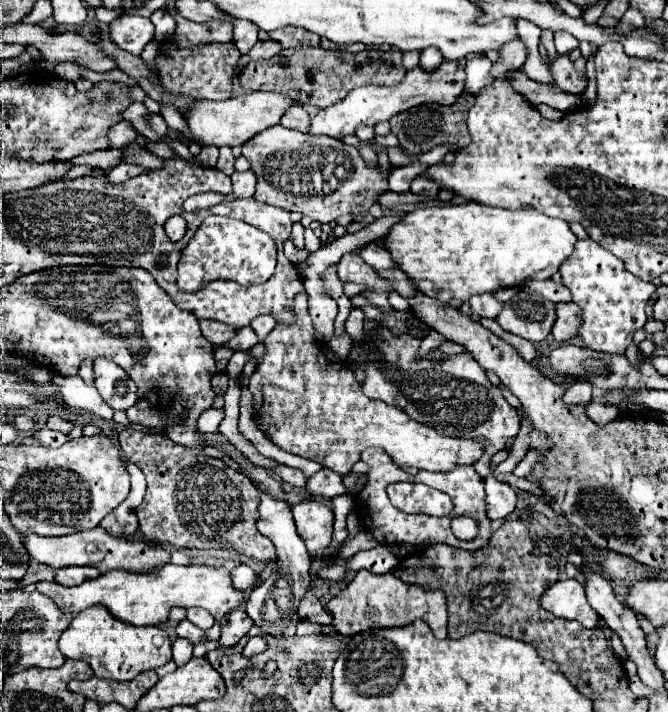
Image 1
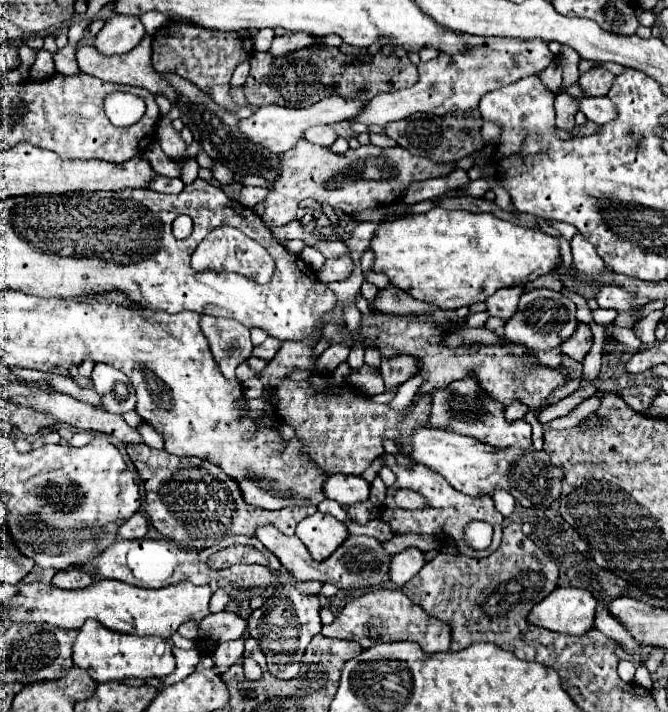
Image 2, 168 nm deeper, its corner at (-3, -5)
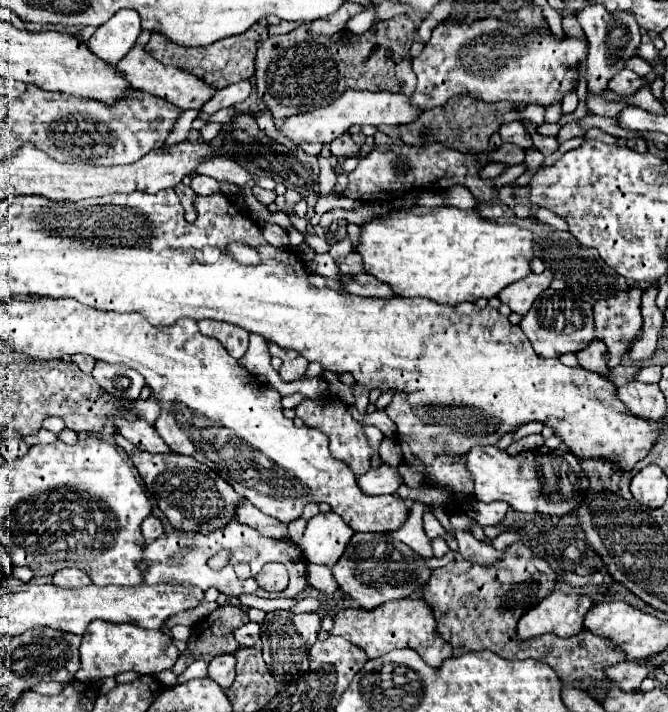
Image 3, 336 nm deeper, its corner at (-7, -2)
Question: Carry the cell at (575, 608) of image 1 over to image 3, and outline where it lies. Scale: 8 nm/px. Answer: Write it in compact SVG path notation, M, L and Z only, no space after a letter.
M554 590L538 606L528 610L518 622L518 640L528 640L546 632L570 638L582 630L584 616L592 608L586 594L564 594Z

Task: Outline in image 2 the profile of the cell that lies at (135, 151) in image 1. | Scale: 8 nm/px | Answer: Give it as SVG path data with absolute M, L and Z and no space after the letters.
M188 159L188 161L182 163L180 167L182 167L182 177L180 177L180 179L184 181L184 185L190 185L192 181L198 179L198 169L200 169L200 167L198 167L198 163L196 163L194 159Z

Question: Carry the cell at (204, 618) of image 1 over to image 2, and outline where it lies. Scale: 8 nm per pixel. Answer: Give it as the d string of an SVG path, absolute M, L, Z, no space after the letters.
M220 611L204 617L204 621L200 621L198 627L200 627L200 637L214 639L220 643L220 641L240 639L248 627L248 621L242 619L238 613Z

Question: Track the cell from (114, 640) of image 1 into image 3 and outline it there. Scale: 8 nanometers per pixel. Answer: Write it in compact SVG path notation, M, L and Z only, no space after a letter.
M104 620L90 622L80 644L80 670L76 678L80 682L94 682L120 672L134 670L138 674L160 674L176 664L178 648L172 644L172 638L162 630L146 630L134 624L110 624Z

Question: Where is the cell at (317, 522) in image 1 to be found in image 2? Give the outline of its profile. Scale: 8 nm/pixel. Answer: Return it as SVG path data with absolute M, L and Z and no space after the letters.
M316 511L314 515L300 521L296 537L306 545L316 561L328 559L348 537L346 525L332 515Z

